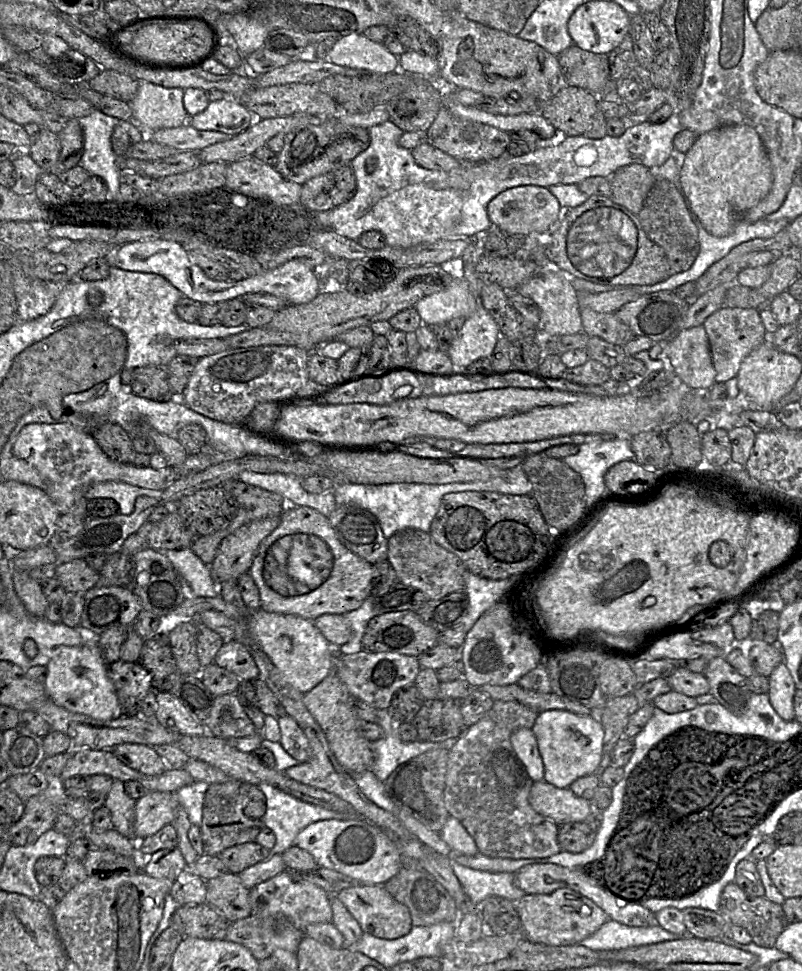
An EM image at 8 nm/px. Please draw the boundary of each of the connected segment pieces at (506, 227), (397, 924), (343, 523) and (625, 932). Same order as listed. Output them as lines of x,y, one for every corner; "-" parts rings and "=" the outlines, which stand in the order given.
535,185
507,189
495,196
487,207
488,217
494,228
508,235
549,234
562,216
562,207
548,187
=
358,885
342,890
336,896
359,923
364,933
382,939
397,939
407,935
413,928
408,908
398,902
384,886
=
357,504
337,505
328,517
338,540
374,565
387,559
388,539
378,518
=
609,919
596,932
586,937
578,944
590,948
592,950
618,950
630,947
650,945
664,941
676,940
680,939
681,937
683,936
671,933
663,929
660,925
649,927
633,927

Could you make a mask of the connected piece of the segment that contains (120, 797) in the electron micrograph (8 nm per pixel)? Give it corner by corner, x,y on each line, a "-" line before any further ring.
114,780
106,796
105,807
111,813
112,823
121,835
132,837
132,827
135,817
135,803
124,791
124,782

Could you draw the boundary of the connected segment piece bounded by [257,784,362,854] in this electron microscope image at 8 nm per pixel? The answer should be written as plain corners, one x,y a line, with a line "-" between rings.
259,784
257,787
266,798
266,812
261,820
276,836
271,854
283,854
294,846
297,835
314,822
362,818
347,816
314,804
305,805
305,802
268,784

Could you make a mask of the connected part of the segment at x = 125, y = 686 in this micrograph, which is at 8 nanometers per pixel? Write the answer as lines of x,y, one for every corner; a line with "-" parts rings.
121,659
106,664
106,675
114,686
121,716
141,714
142,702
152,689
150,673
137,662

